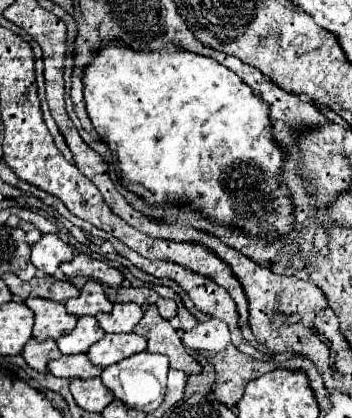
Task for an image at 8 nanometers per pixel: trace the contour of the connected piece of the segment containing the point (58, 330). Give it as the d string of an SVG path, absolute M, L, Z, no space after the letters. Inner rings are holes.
M28 297L24 301L32 313L36 315L34 321L34 337L38 341L44 341L48 337L56 339L64 333L70 333L78 321L78 317L66 313L64 303L56 303L50 299L40 299L40 297Z

